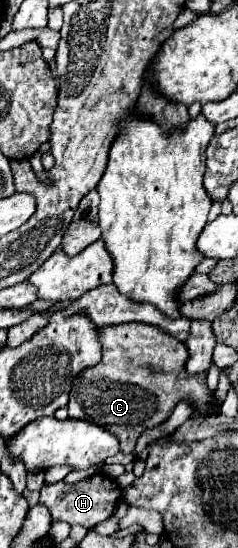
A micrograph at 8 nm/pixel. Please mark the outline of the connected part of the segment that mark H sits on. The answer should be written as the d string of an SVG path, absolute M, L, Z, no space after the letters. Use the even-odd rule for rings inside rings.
M105 473L89 475L77 483L57 481L57 483L45 483L41 487L41 501L45 501L45 505L49 507L53 519L67 521L69 525L81 525L85 529L93 529L97 523L111 517L115 513L115 507L117 507L121 495L123 495L123 491L121 491L119 483L113 481L111 477L107 477Z

